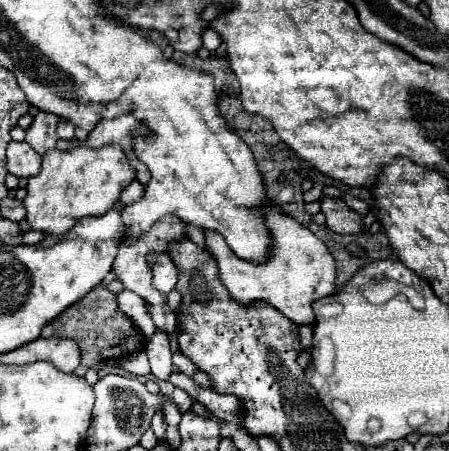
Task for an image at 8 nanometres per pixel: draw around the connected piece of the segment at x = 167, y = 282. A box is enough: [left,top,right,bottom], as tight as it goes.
[147,252,177,294]

